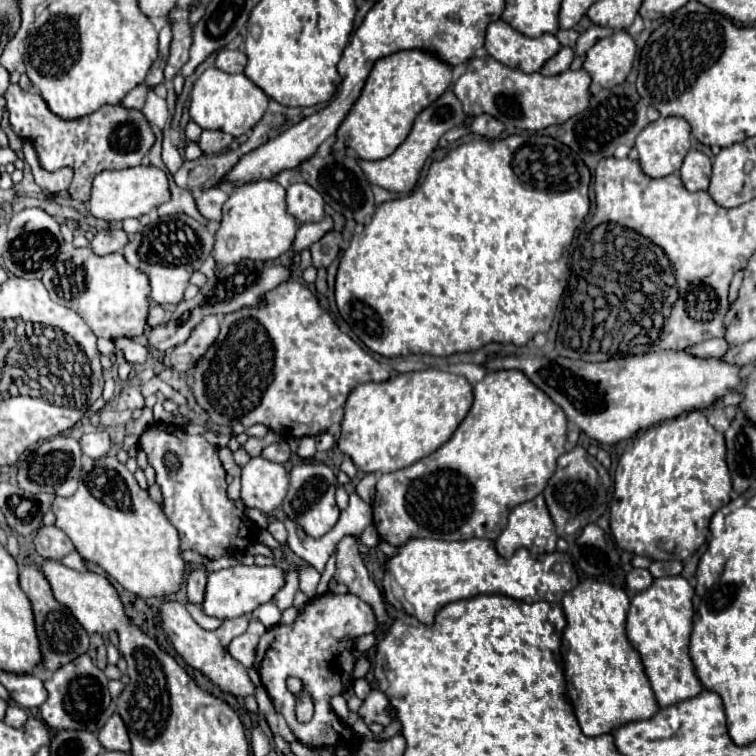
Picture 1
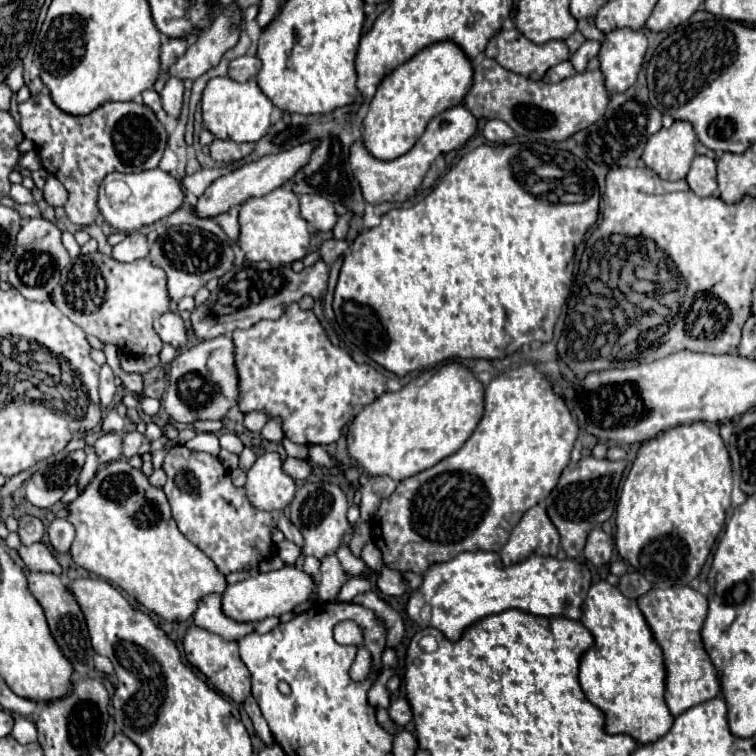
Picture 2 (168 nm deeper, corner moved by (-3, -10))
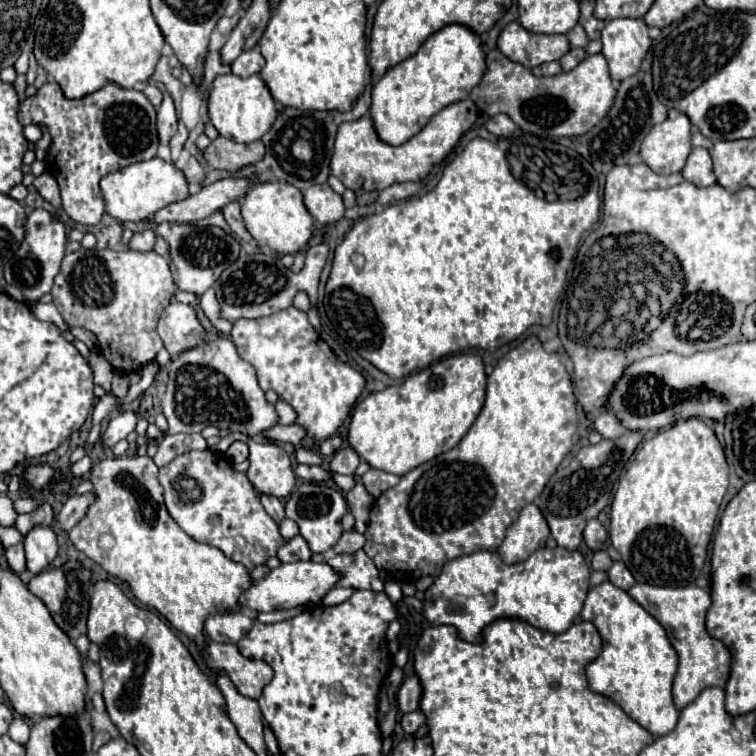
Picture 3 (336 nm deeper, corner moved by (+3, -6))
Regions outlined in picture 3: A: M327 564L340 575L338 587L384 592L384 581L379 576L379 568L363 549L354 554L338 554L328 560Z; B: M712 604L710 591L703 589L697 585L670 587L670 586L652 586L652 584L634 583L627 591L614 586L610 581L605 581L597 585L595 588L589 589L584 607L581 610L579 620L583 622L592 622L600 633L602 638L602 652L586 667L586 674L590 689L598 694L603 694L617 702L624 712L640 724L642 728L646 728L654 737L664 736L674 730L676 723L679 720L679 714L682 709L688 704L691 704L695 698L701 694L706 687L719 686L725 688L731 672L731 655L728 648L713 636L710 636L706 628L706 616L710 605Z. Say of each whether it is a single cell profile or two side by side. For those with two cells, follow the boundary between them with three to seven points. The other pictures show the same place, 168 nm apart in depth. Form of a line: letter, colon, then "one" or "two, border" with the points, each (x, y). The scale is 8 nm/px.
A: one
B: two, border (627, 591), (661, 625), (677, 653), (671, 695), (679, 711)

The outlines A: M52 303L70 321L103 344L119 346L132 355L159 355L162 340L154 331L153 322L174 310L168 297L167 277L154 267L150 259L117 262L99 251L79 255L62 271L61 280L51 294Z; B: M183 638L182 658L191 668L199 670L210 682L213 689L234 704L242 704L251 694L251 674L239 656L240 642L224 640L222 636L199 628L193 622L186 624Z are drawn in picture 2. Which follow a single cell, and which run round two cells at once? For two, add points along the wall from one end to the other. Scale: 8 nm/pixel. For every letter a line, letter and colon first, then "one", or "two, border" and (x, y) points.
A: one
B: one

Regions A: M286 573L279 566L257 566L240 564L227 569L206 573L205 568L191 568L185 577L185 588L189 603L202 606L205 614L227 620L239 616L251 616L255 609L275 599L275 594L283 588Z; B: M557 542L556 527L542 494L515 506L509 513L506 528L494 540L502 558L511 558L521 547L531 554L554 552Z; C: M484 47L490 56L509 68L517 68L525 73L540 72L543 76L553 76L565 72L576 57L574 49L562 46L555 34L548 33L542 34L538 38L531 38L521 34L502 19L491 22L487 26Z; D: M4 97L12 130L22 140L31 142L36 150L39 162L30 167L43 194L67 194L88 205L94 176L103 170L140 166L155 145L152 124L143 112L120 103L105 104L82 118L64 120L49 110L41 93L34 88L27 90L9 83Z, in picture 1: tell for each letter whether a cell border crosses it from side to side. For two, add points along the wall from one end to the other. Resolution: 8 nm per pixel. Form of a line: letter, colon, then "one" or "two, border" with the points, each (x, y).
A: two, border (208, 573), (204, 589), (202, 605)
B: one
C: two, border (562, 47), (540, 68), (540, 71)
D: two, border (39, 161), (47, 170), (52, 171), (63, 166), (68, 166), (72, 170), (67, 193)

